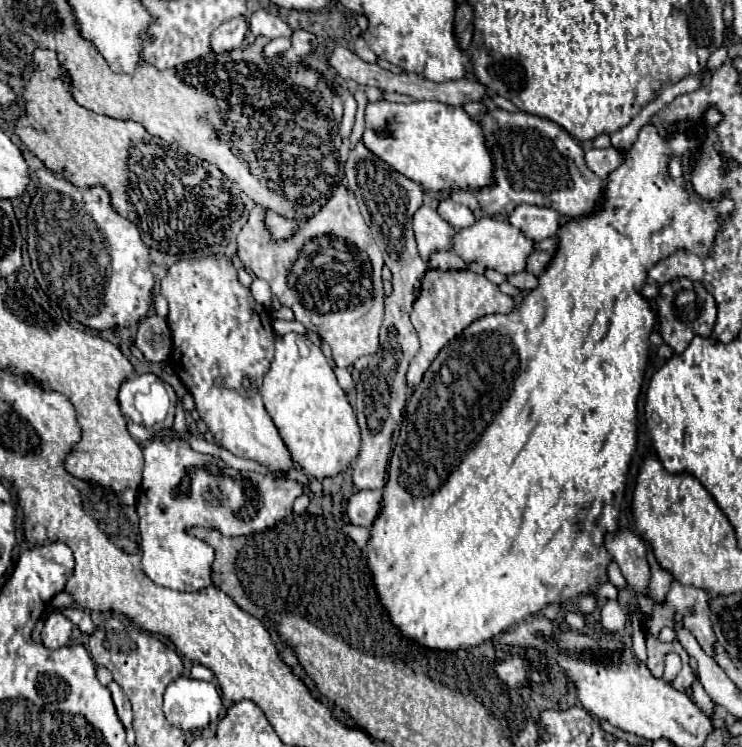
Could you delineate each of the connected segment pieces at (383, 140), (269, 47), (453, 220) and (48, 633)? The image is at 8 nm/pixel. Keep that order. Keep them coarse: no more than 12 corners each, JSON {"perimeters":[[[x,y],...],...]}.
{"perimeters":[[[367,103],[363,143],[425,191],[495,183],[479,121]],[[290,38],[271,40],[264,48],[267,58],[274,58],[290,48]],[[451,199],[439,203],[439,215],[455,229],[475,223],[473,211]],[[51,613],[41,643],[53,651],[69,643],[71,621]]]}

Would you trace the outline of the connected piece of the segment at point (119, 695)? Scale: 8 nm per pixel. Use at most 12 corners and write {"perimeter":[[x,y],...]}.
{"perimeter":[[115,681],[107,685],[121,723],[131,727],[131,703]]}

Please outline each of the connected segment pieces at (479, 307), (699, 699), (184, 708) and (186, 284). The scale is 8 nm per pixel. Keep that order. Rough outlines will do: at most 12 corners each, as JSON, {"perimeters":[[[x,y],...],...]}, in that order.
{"perimeters":[[[469,269],[423,277],[411,323],[421,349],[407,387],[475,319],[513,297]],[[699,681],[693,683],[693,701],[713,713],[713,701]],[[179,677],[165,691],[171,725],[195,731],[219,721],[213,683]],[[223,255],[161,281],[215,443],[297,469],[259,393],[271,315]]]}

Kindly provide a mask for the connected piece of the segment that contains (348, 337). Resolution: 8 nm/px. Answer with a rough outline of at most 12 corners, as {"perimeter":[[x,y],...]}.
{"perimeter":[[337,193],[291,239],[255,205],[245,269],[331,347],[375,355],[383,255]]}

